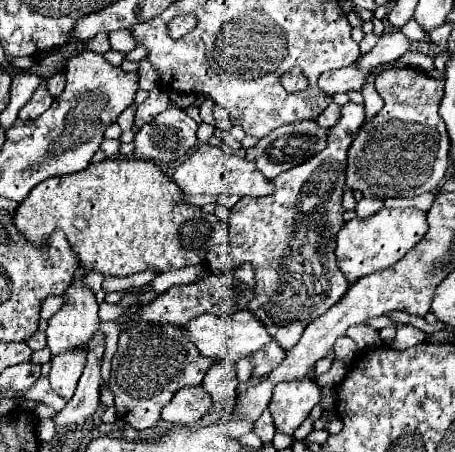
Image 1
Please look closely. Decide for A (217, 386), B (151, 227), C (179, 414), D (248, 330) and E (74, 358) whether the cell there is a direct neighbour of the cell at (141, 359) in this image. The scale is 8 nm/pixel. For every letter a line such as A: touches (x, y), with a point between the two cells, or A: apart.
A: touches (206, 372)
B: apart
C: touches (173, 396)
D: touches (195, 345)
E: apart

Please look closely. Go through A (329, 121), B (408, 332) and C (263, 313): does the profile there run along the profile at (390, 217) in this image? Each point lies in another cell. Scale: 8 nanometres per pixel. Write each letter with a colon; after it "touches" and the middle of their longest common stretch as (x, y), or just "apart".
A: apart
B: apart
C: touches (336, 258)

